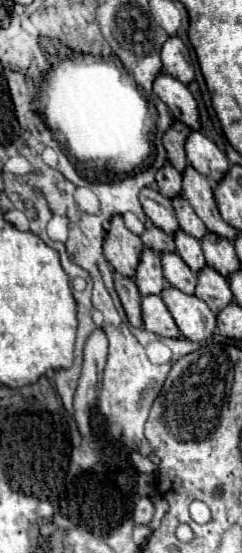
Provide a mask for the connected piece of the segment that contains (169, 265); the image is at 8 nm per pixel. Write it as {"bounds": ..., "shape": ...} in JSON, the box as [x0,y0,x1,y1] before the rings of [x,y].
{"bounds":[160,252,196,296],"shape":[[[164,252],[160,254],[160,258],[162,258],[164,278],[168,280],[168,284],[192,296],[196,290],[196,274],[186,266],[186,262],[182,262],[182,258],[172,252]]]}

